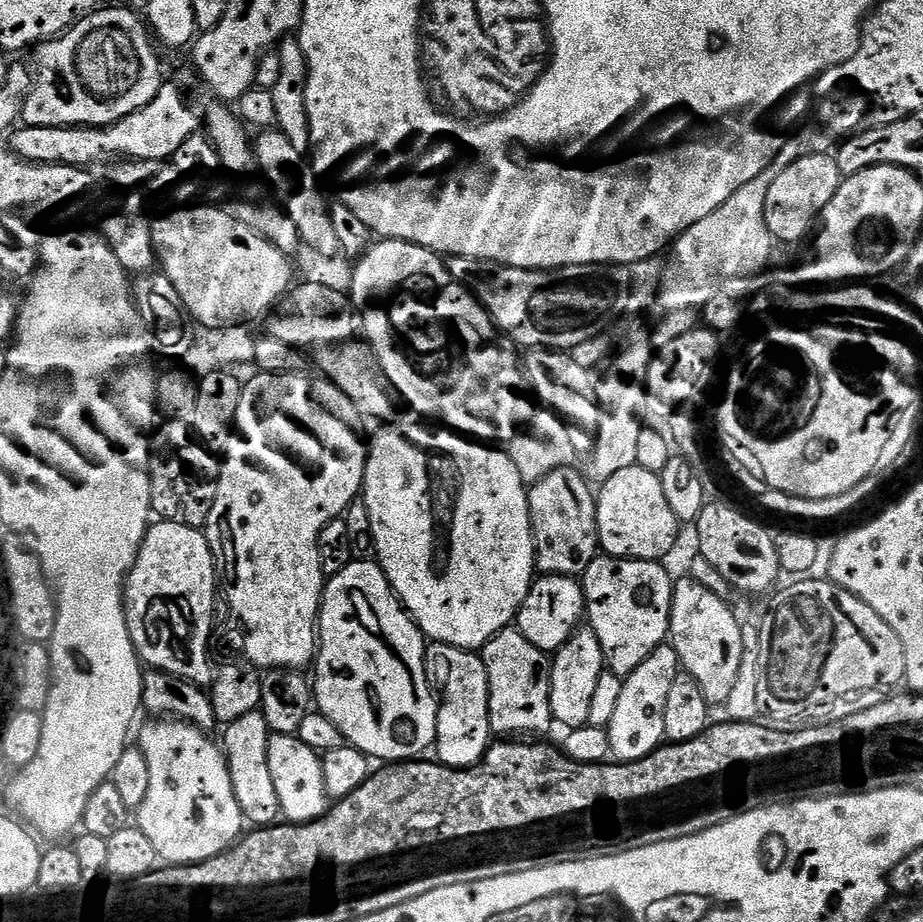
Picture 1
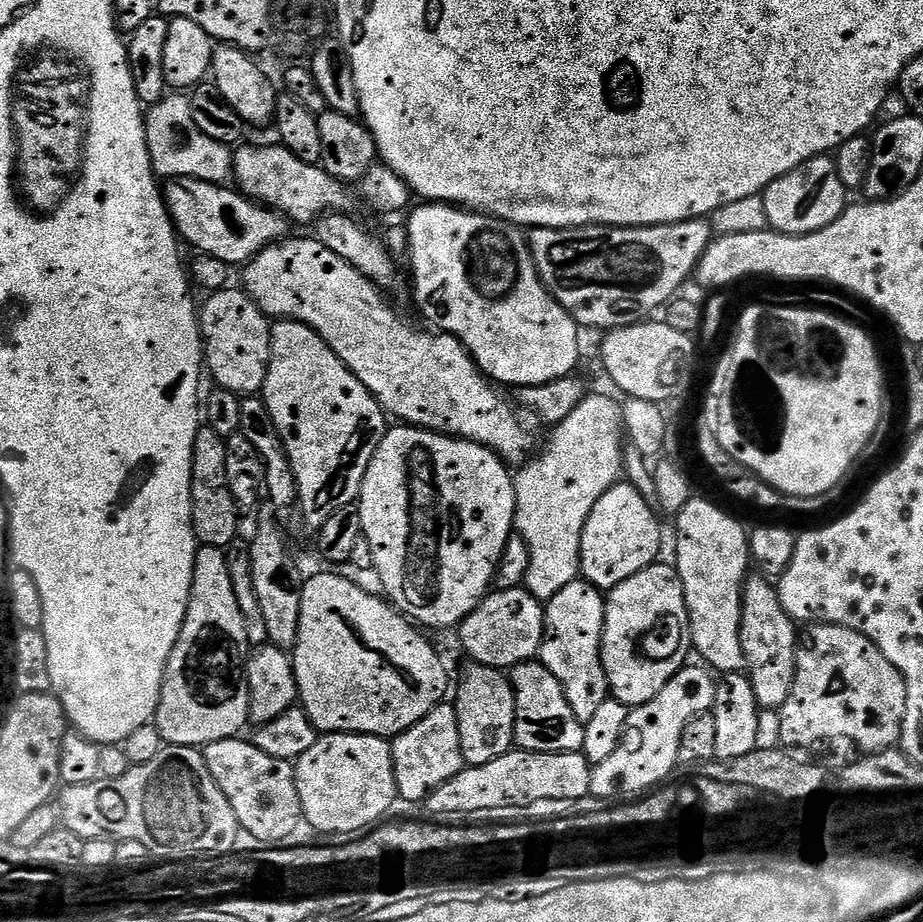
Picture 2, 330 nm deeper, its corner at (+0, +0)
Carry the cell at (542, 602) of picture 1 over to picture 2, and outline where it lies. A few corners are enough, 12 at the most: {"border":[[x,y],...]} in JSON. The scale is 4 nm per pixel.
{"border":[[492,590],[458,625],[469,661],[511,670],[540,655],[545,605]]}

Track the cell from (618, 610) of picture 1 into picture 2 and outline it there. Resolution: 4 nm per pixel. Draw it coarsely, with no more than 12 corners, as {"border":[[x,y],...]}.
{"border":[[657,562],[607,593],[608,691],[642,706],[693,651],[682,578]]}

